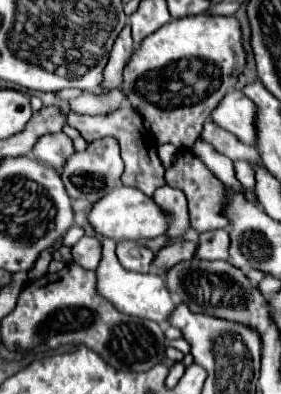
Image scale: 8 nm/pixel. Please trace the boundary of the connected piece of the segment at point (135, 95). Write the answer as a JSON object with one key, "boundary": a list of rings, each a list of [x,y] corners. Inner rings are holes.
{"boundary":[[[233,16],[173,18],[133,50],[123,70],[121,90],[129,104],[139,110],[157,144],[171,142],[177,148],[189,148],[201,136],[203,122],[211,116],[219,98],[227,94],[227,82],[235,80],[243,64],[241,30]]]}

